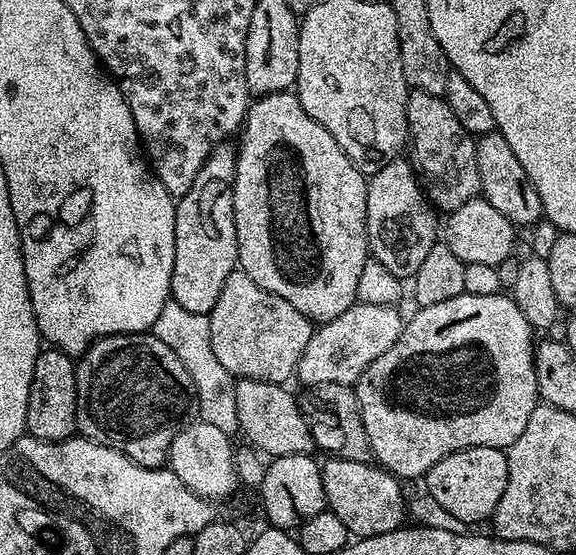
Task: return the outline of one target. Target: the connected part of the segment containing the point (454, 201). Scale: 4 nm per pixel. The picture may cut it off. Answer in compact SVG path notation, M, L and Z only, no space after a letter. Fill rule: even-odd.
M410 90L406 95L406 132L409 138L408 161L418 178L423 193L435 211L449 212L460 208L460 204L479 197L482 185L480 184L480 171L476 169L475 135L468 133L464 124L456 120L452 108L448 108L445 97L437 98L428 92Z

